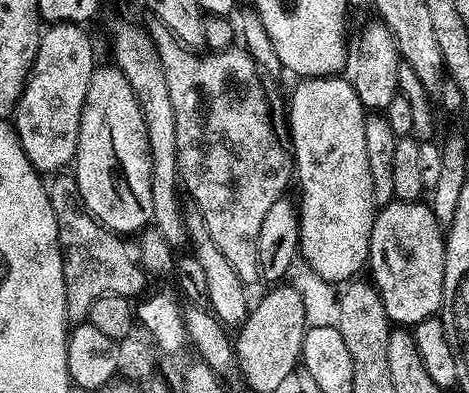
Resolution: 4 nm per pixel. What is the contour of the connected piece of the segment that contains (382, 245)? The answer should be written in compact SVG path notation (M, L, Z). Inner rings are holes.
M393 199L379 209L370 234L367 267L372 268L371 283L376 285L386 306L389 321L396 326L415 326L437 315L445 303L443 272L446 232L440 220L420 200Z

